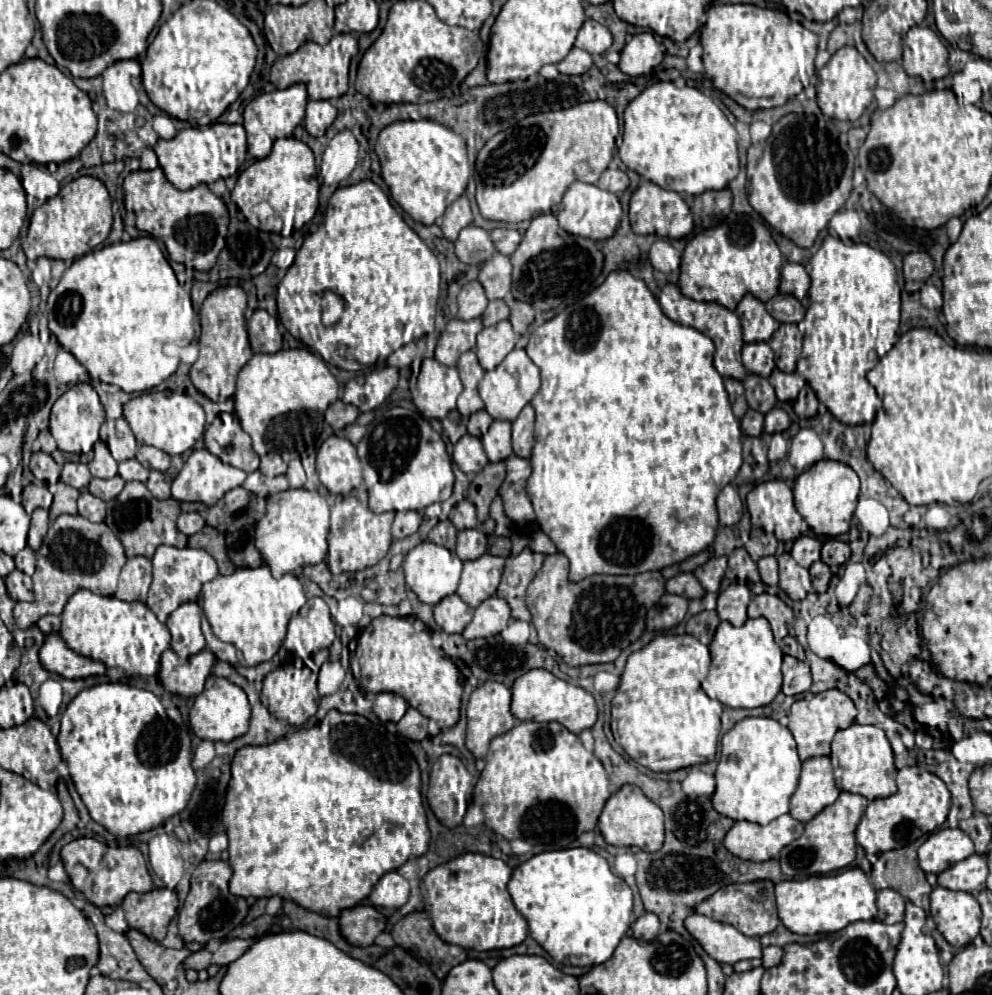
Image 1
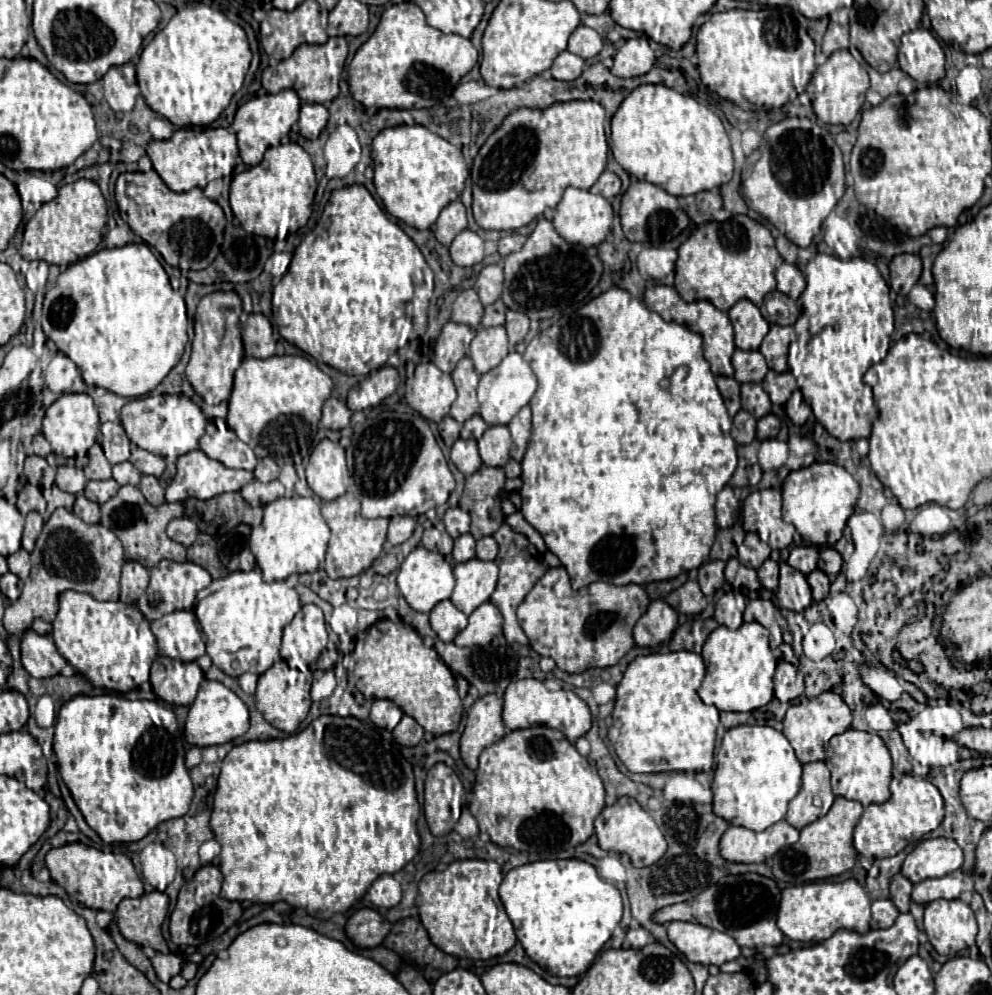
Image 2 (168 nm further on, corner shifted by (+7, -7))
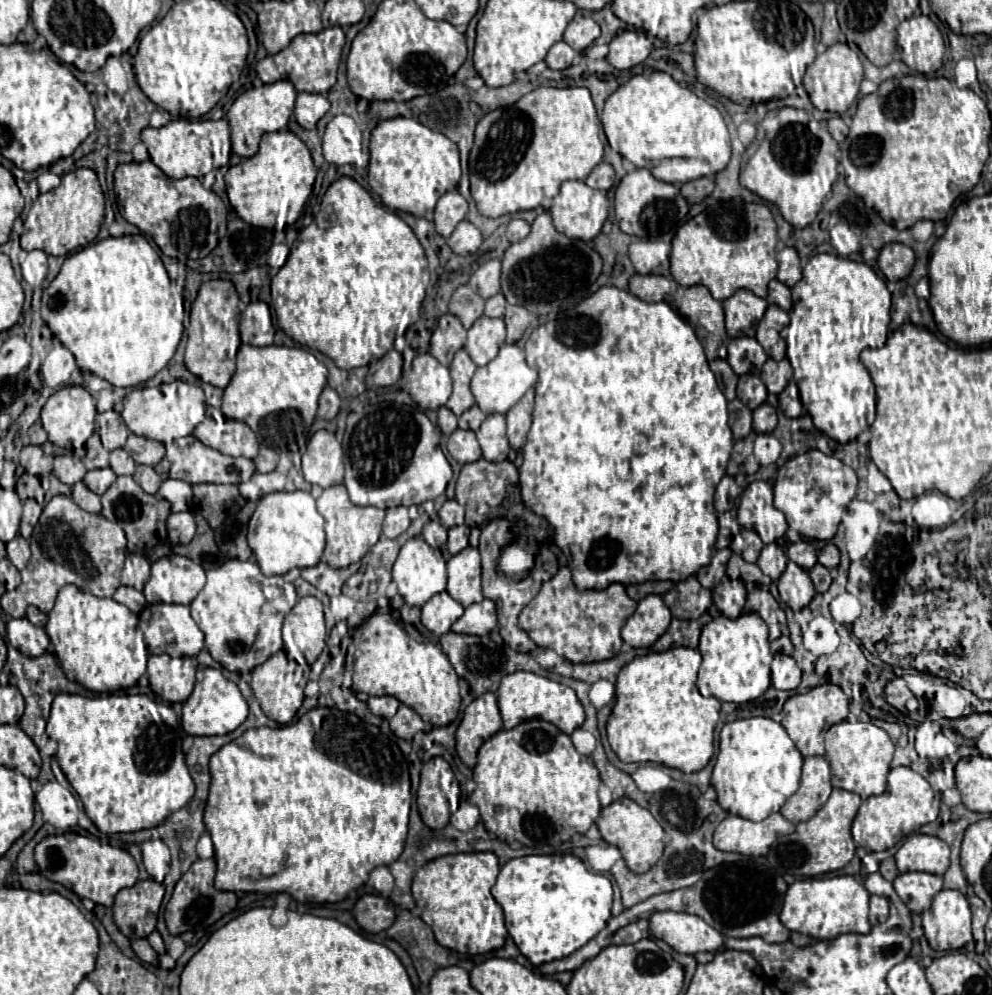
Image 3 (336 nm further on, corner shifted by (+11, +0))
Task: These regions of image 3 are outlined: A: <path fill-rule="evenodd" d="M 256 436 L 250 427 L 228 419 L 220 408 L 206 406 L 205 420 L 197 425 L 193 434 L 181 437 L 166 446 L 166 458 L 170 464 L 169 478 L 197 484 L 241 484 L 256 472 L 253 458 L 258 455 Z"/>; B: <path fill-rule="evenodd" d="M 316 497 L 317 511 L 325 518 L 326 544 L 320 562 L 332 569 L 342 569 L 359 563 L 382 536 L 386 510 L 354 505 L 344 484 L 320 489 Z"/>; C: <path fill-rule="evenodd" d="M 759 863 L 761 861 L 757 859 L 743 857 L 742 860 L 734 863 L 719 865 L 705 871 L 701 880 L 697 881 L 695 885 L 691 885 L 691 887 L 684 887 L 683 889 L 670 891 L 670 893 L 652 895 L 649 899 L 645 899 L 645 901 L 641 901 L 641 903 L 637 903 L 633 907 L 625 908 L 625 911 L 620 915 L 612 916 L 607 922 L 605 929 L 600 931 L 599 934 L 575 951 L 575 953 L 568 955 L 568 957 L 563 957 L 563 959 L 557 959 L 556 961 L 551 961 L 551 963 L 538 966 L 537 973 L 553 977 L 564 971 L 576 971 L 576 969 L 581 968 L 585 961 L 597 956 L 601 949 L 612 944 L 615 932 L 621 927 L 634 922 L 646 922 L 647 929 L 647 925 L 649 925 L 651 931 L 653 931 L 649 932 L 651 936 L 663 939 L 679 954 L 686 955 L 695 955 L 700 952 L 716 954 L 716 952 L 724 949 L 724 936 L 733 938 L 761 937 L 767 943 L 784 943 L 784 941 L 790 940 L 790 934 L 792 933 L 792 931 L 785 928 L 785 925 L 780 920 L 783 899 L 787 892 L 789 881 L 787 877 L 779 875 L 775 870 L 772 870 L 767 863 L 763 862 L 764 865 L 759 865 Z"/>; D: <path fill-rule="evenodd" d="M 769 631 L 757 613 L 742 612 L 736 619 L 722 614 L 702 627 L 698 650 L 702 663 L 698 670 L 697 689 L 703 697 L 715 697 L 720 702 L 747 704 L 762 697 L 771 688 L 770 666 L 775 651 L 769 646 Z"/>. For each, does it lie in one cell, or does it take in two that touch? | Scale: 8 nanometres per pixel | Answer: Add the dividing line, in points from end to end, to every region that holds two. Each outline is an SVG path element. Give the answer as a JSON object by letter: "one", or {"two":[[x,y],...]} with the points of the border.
{"A":{"two":[[192,435],[224,454],[244,456],[251,460]]},"B":"one","C":{"two":[[645,921],[659,910],[667,909],[689,912],[700,916],[723,936]]},"D":"one"}

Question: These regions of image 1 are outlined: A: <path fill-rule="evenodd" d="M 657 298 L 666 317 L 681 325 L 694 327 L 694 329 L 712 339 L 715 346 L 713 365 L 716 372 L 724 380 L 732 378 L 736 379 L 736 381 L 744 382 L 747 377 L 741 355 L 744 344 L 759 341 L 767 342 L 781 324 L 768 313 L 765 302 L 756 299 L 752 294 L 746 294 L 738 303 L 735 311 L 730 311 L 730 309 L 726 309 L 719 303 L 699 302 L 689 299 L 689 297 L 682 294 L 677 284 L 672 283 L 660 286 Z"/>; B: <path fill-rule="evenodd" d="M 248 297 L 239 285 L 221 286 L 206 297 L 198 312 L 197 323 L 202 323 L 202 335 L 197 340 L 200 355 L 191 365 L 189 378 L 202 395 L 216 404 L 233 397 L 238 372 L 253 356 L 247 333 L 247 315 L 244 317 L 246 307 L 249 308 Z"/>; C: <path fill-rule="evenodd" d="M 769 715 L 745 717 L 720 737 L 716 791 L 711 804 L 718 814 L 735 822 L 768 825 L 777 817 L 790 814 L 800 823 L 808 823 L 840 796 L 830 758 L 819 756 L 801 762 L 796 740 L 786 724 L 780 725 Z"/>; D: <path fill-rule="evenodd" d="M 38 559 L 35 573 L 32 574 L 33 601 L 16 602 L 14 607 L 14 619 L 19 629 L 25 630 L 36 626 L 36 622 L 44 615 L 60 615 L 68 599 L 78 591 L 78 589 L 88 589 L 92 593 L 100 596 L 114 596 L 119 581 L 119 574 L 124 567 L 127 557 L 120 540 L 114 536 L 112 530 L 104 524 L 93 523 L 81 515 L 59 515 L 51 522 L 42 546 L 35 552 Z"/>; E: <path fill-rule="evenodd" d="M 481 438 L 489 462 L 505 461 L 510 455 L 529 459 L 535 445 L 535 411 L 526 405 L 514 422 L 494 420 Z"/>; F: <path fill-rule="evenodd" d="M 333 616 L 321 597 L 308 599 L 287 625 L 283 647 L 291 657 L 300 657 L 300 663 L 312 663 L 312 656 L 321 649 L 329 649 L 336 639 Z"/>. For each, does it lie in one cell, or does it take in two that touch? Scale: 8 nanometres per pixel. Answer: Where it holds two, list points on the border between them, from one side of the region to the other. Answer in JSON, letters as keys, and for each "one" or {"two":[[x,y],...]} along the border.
{"A":{"two":[[735,311],[741,324],[742,339],[745,342]]},"B":"one","C":{"two":[[802,762],[797,785],[789,799],[789,813]]},"D":"one","E":{"two":[[511,422],[510,430],[513,453]]},"F":"one"}

